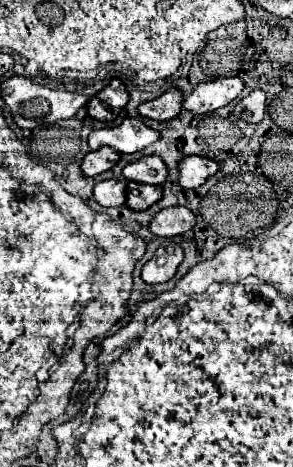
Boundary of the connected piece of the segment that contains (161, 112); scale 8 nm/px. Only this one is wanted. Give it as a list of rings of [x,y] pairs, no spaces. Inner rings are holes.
[[[170,89],[162,97],[158,97],[154,101],[148,101],[148,103],[142,103],[138,107],[138,113],[142,117],[148,117],[148,119],[168,121],[168,119],[174,119],[176,115],[180,115],[182,99],[184,99],[184,95],[182,95],[180,89]]]

